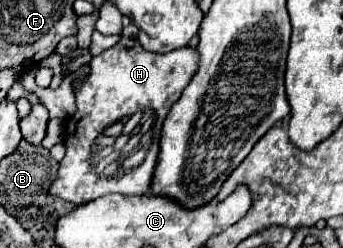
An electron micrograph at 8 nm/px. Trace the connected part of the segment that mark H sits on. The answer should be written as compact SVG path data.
M133 41L127 47L111 47L97 57L89 61L89 75L85 81L75 87L75 101L77 101L77 113L71 115L73 129L67 129L65 135L65 159L59 163L57 179L51 185L51 193L73 203L81 205L87 201L93 201L97 197L103 197L107 193L121 193L125 197L131 195L147 195L151 191L151 175L157 163L157 155L147 153L147 161L133 161L133 167L121 167L121 177L105 177L95 175L91 171L91 153L95 147L95 139L115 121L121 121L123 117L131 117L137 111L149 111L151 125L149 135L153 143L159 139L163 119L167 117L167 111L173 107L173 103L183 93L185 85L191 81L191 75L195 73L195 49L193 47L181 47L171 53L149 53L143 51L143 47Z

